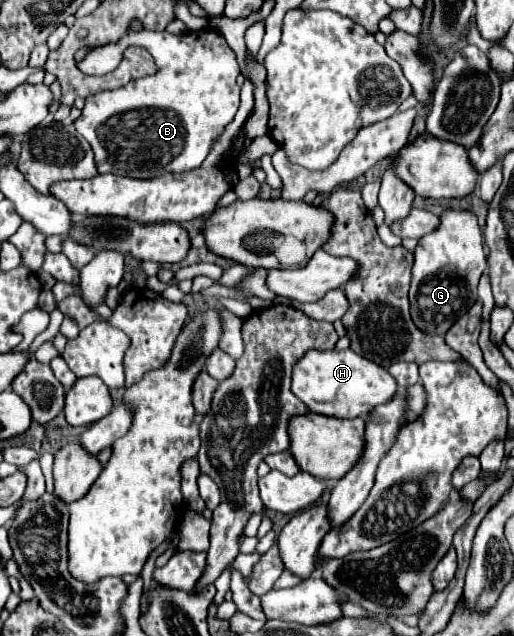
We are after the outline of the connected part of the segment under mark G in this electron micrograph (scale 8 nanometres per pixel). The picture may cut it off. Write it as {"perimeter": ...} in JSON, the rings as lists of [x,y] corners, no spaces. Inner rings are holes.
{"perimeter":[[[445,209],[439,219],[439,227],[423,235],[413,251],[415,265],[409,289],[411,317],[429,335],[445,333],[477,301],[477,283],[487,267],[477,215],[465,209]]]}

